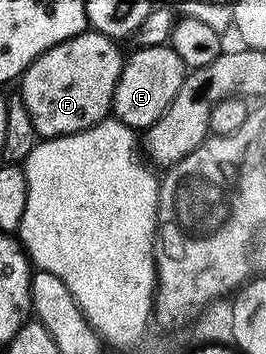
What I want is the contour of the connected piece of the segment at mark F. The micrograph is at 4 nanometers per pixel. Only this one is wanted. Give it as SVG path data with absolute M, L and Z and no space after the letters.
M93 36L72 38L34 60L19 79L20 101L40 139L77 134L110 117L113 90L121 75L123 53L117 46L104 46Z

